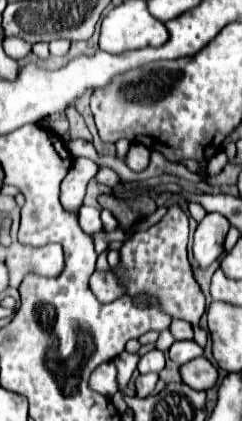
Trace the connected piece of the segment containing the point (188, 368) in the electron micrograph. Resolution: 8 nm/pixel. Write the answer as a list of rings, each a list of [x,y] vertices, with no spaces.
[[[200,356],[180,366],[180,378],[194,390],[208,390],[216,384],[216,368],[210,364],[208,358]]]

